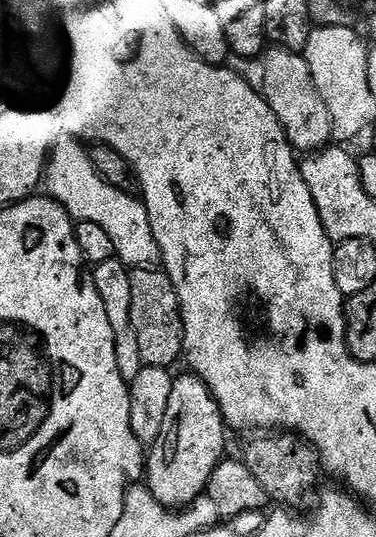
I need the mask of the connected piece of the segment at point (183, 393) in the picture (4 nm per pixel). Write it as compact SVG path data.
M194 374L177 375L170 390L170 407L162 422L162 434L150 446L146 456L146 483L162 506L179 510L194 503L208 491L214 470L225 459L224 416L212 392Z

